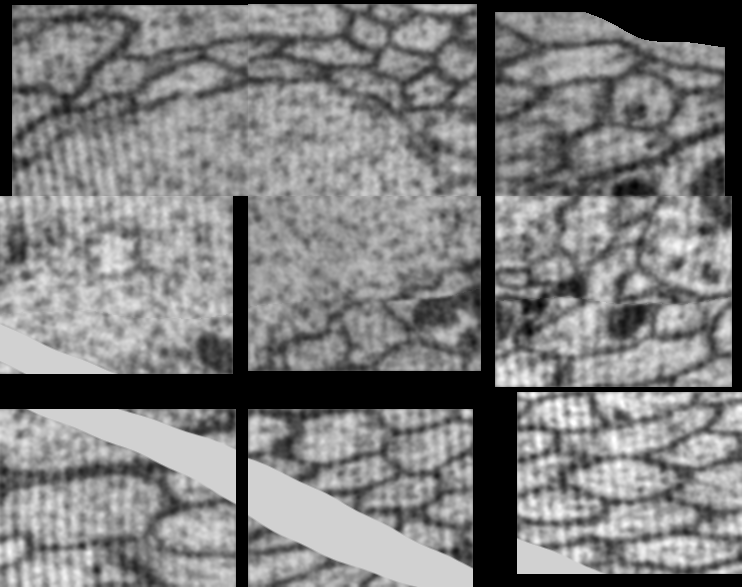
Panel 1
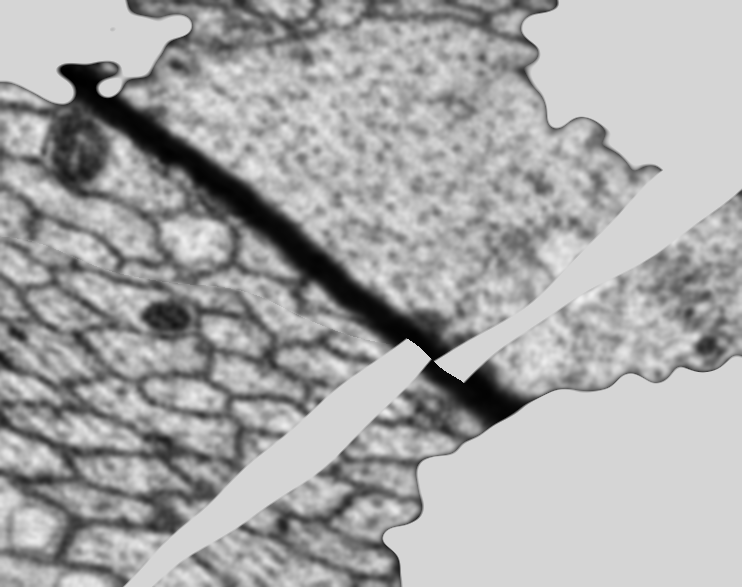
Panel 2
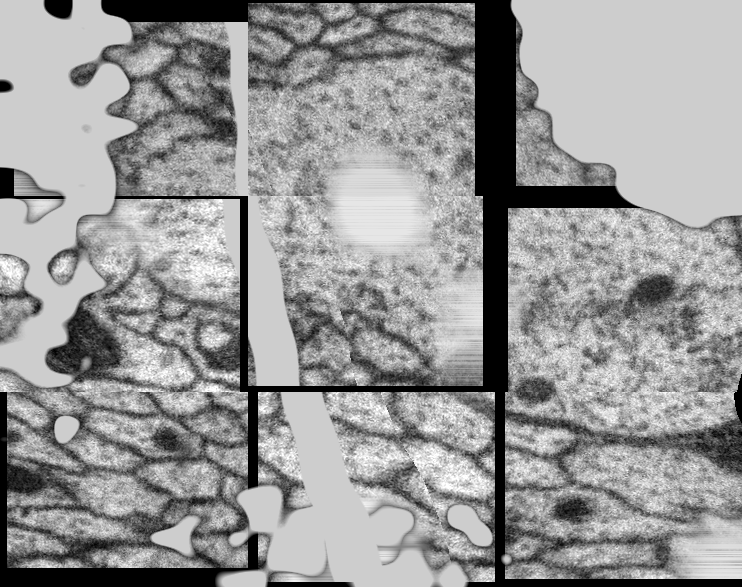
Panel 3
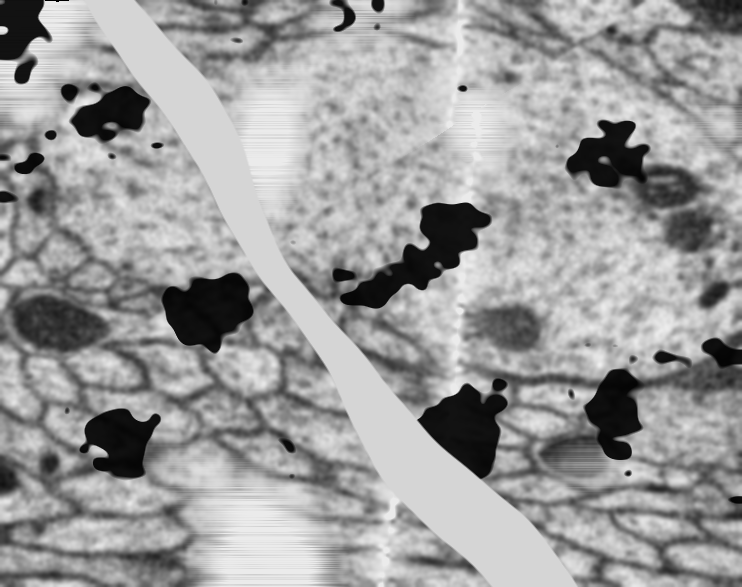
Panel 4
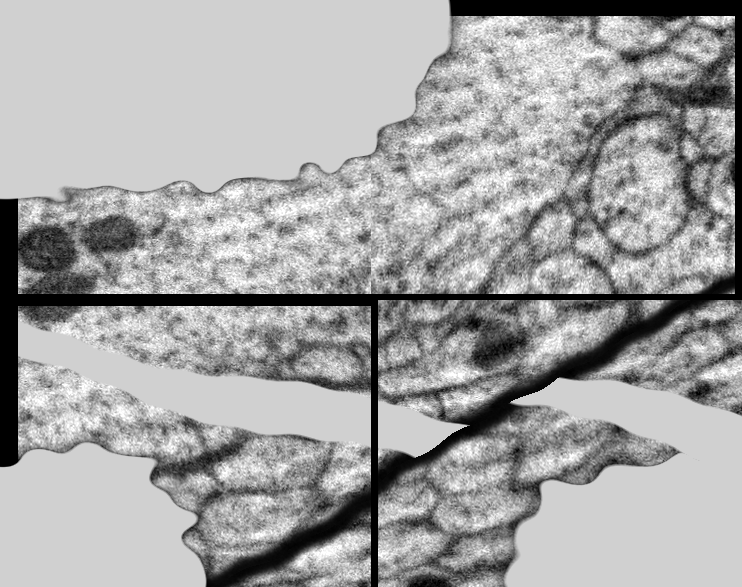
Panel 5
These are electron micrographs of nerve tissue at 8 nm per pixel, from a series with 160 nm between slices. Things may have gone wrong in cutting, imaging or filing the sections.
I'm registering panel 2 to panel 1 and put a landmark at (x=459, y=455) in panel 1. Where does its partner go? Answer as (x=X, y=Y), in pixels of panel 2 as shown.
(x=227, y=307)

